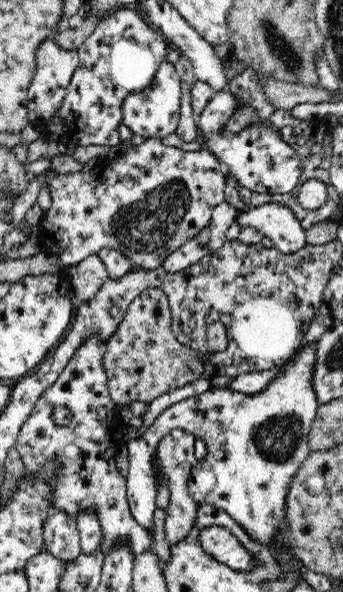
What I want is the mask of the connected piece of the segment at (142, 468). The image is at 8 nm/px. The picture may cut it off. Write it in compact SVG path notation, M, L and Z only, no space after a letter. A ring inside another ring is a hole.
M317 344L313 348L299 347L299 351L293 355L293 361L287 363L287 369L281 377L269 383L269 387L257 395L244 394L233 388L211 388L193 397L186 397L183 401L167 407L165 411L151 422L143 433L143 438L131 438L124 444L127 447L129 469L125 472L126 494L128 504L135 518L141 526L151 526L153 512L156 504L156 479L152 470L152 459L156 457L157 442L173 428L183 428L192 432L196 437L201 437L207 444L207 457L198 461L193 467L189 490L193 500L199 505L201 502L223 508L233 519L241 524L253 538L269 542L278 555L278 561L283 564L286 572L295 571L302 573L303 564L295 561L294 553L285 556L280 549L274 547L274 533L276 529L285 523L285 500L289 491L290 481L297 473L299 466L311 453L307 438L315 421L317 402L312 388L311 372L313 369L314 354Z

